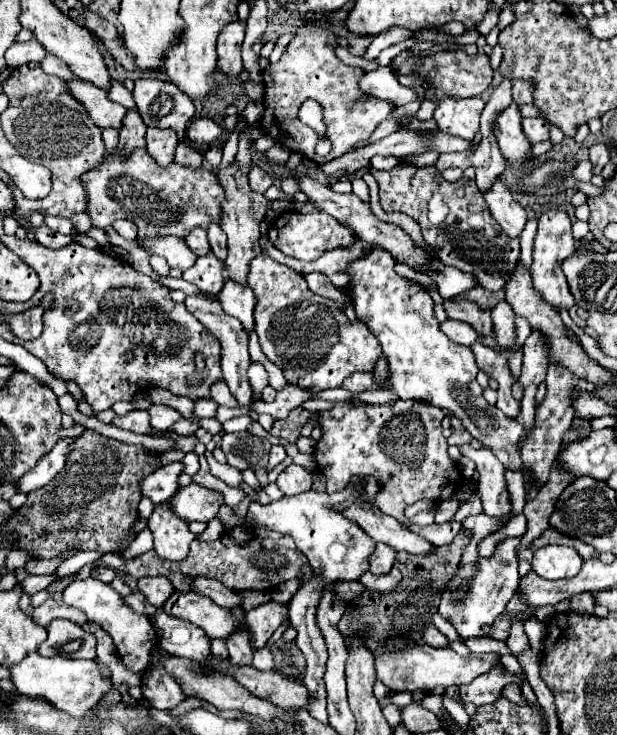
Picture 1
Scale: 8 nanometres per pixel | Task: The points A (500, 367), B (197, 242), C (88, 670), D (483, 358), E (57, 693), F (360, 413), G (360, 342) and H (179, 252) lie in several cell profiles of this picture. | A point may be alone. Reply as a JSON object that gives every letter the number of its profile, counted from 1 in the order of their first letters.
{"A":1,"B":2,"C":3,"D":1,"E":3,"F":4,"G":5,"H":6}

